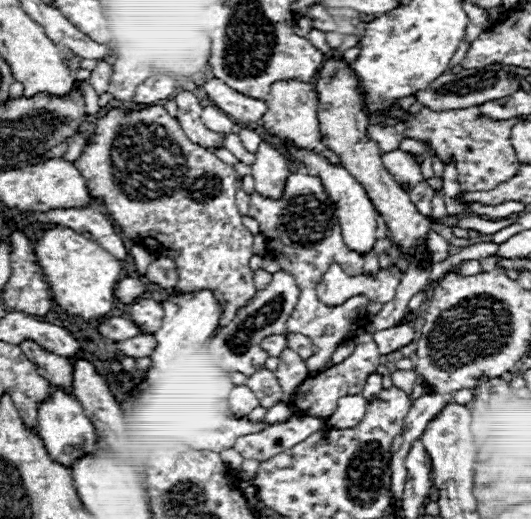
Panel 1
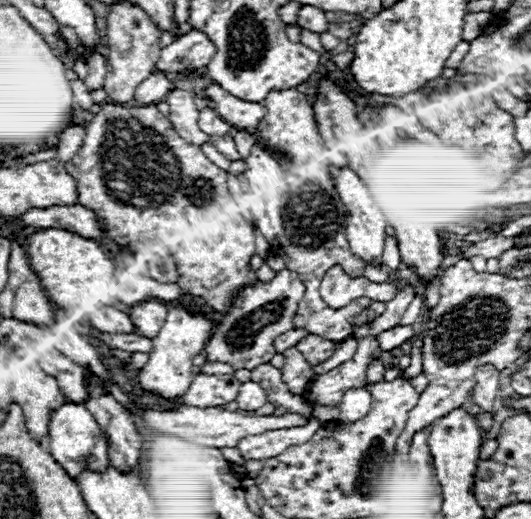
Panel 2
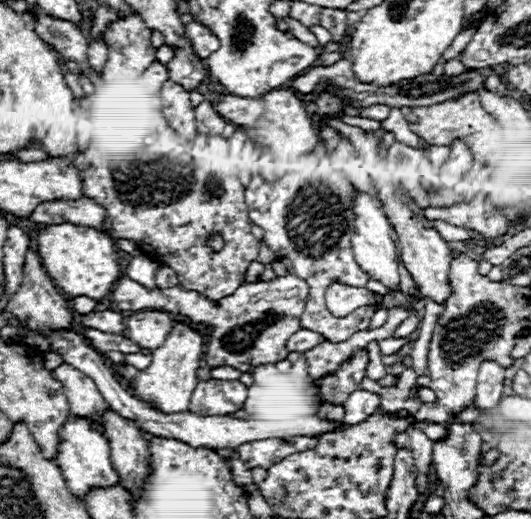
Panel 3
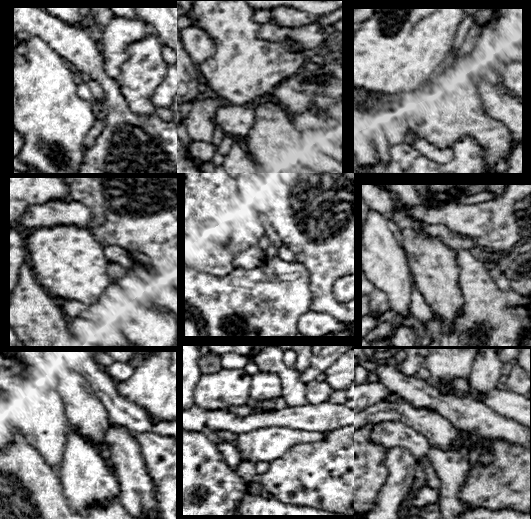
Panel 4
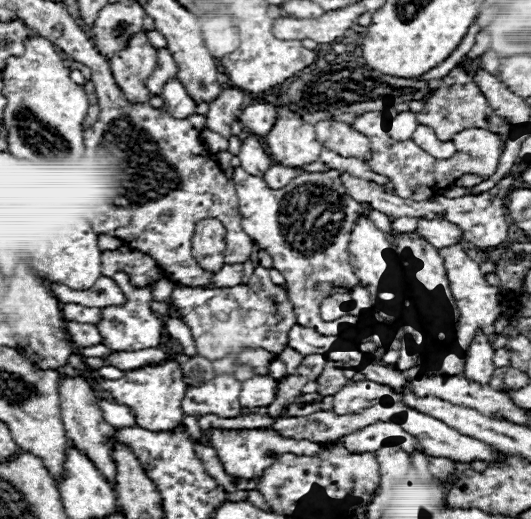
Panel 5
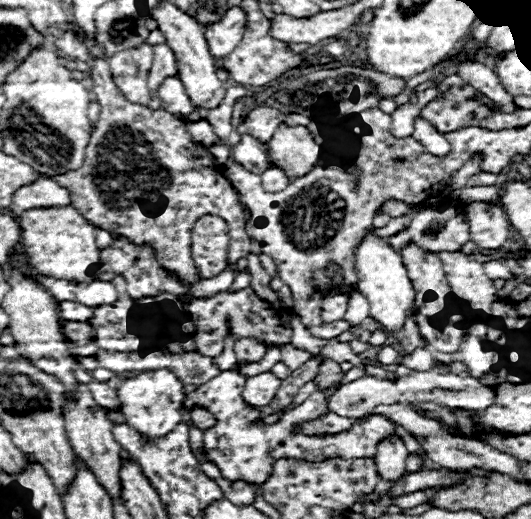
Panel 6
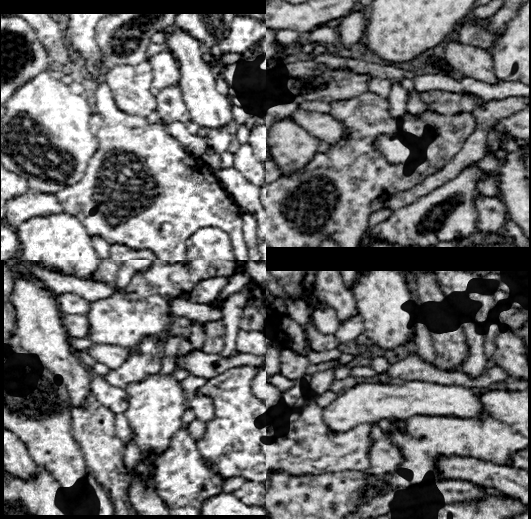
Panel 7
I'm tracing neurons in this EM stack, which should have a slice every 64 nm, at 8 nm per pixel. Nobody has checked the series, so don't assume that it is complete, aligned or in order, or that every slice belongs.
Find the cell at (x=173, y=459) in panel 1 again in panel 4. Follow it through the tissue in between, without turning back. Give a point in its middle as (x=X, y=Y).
(x=202, y=493)

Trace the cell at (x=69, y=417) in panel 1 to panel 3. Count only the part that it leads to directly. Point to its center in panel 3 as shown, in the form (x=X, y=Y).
(x=85, y=454)

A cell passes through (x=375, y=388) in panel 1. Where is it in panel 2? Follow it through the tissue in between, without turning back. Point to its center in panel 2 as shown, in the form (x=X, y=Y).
(x=376, y=371)

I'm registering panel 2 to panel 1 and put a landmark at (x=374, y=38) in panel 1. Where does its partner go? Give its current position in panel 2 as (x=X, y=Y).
(x=369, y=41)

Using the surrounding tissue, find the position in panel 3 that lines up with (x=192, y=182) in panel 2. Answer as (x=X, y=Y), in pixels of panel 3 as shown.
(x=206, y=178)

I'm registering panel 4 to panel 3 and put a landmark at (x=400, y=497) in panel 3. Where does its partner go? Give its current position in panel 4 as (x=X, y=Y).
(x=396, y=494)

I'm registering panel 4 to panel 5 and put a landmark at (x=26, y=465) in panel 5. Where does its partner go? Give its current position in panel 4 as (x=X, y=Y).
(x=31, y=466)

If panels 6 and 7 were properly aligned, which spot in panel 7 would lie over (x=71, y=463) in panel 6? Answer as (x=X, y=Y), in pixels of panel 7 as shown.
(x=75, y=459)

